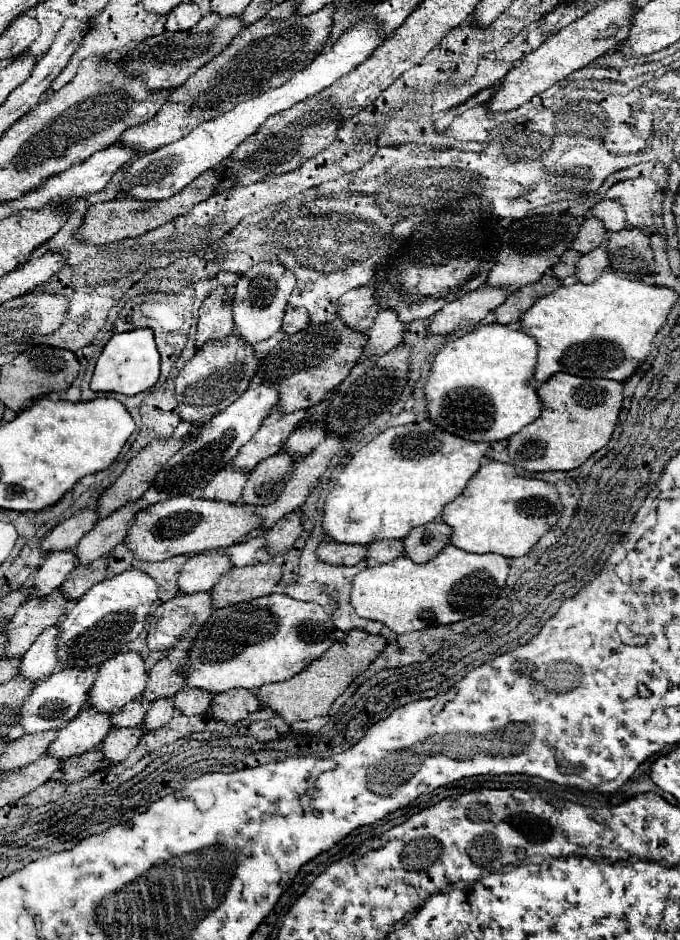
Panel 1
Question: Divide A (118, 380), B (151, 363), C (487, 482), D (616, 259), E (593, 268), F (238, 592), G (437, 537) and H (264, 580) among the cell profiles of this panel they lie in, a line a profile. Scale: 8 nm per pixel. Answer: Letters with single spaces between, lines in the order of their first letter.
A B
C
D
E
F H
G

